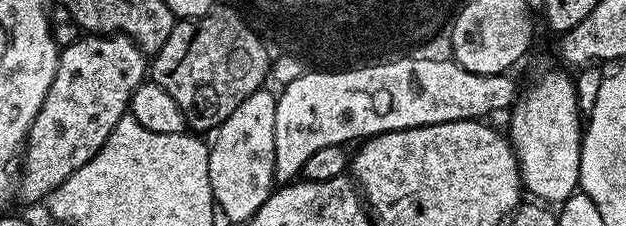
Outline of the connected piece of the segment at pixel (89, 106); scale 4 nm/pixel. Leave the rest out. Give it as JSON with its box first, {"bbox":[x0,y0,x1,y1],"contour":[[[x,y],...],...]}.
{"bbox":[16,33,148,204],"contour":[[[89,33],[79,34],[73,41],[65,44],[58,52],[58,68],[56,69],[56,77],[52,81],[52,85],[48,89],[48,93],[44,97],[44,105],[40,105],[40,113],[36,113],[36,121],[30,126],[30,131],[26,135],[24,150],[20,156],[20,174],[16,179],[16,195],[22,198],[26,203],[41,204],[49,195],[52,189],[56,189],[60,185],[64,185],[64,181],[68,181],[68,177],[72,177],[72,173],[76,173],[76,169],[80,169],[84,165],[88,165],[88,161],[92,161],[92,157],[96,157],[96,153],[104,145],[104,141],[108,141],[108,137],[112,133],[112,129],[116,129],[116,125],[121,121],[123,115],[127,114],[130,98],[138,86],[144,82],[148,75],[148,55],[142,51],[137,45],[131,41],[127,35],[91,35]]]}

